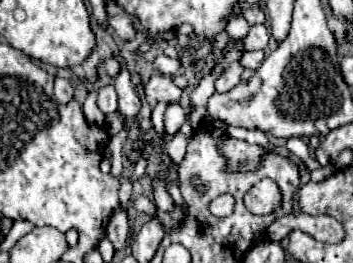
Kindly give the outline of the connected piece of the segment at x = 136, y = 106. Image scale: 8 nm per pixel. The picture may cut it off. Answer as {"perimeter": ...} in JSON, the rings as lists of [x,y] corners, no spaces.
{"perimeter":[[[113,55],[113,59],[117,59],[119,65],[121,65],[119,75],[115,77],[115,89],[117,89],[117,95],[119,95],[119,109],[117,111],[123,117],[133,117],[141,109],[141,99],[139,99],[139,95],[131,87],[125,59],[121,55]]]}

